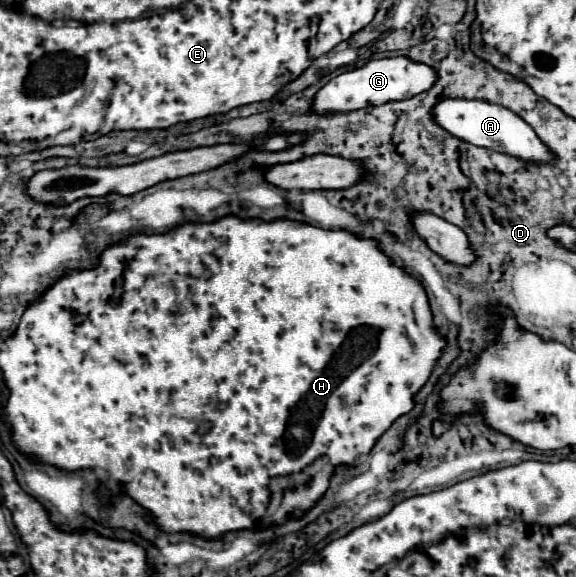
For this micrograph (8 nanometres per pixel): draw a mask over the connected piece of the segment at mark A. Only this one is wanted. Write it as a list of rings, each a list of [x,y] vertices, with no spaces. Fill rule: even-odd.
[[[445,99],[441,103],[435,105],[433,109],[435,121],[447,129],[451,135],[455,135],[461,141],[485,147],[485,149],[493,149],[505,155],[511,155],[515,159],[527,161],[527,163],[537,163],[537,165],[547,165],[555,159],[553,151],[537,137],[537,133],[513,111],[495,105],[495,103],[487,103],[487,101],[469,101],[469,99]]]

